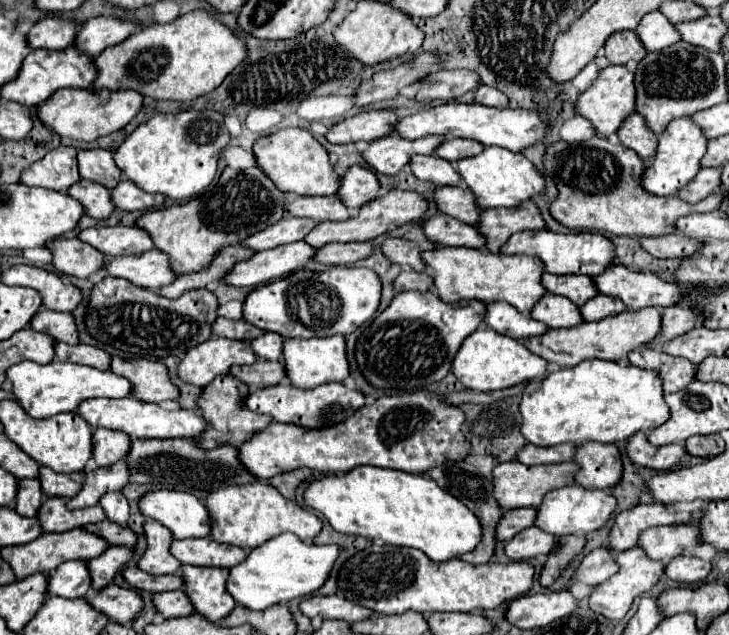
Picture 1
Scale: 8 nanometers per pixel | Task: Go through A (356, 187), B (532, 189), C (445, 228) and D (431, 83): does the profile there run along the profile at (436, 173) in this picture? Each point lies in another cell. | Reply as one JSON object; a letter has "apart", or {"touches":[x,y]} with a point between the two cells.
{"A":"apart","B":{"touches":[458,172]},"C":"apart","D":"apart"}

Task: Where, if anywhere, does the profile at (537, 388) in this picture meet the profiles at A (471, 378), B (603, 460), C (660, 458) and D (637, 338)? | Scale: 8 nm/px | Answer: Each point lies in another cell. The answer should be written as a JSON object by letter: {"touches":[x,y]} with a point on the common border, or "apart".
{"A":{"touches":[538,380]},"B":{"touches":[596,441]},"C":{"touches":[636,432]},"D":{"touches":[587,359]}}

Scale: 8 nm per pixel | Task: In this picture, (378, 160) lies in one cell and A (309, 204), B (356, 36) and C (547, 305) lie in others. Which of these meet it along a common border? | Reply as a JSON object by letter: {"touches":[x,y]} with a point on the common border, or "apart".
{"A":"apart","B":"apart","C":"apart"}

